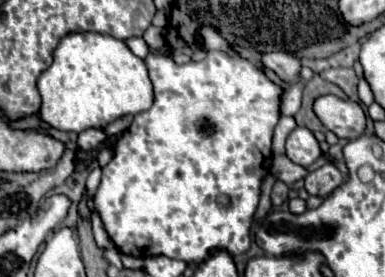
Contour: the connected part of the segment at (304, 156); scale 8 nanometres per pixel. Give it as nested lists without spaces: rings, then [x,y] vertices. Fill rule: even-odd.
[[[294,128],[286,140],[286,156],[300,166],[310,166],[320,158],[320,146],[308,128]]]

